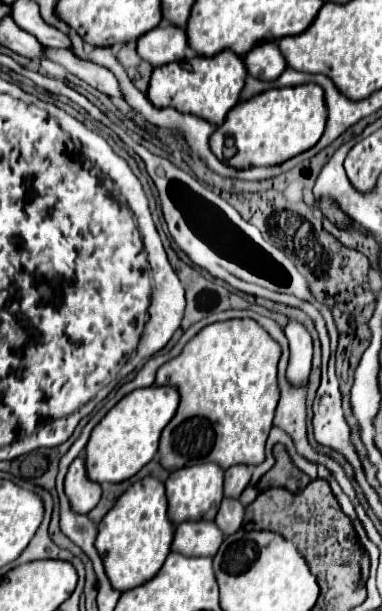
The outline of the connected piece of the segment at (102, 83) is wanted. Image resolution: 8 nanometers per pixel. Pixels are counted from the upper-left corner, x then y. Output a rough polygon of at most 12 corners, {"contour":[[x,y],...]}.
{"contour":[[43,47],[45,59],[111,97],[121,97],[117,79],[101,65],[69,49]]}

